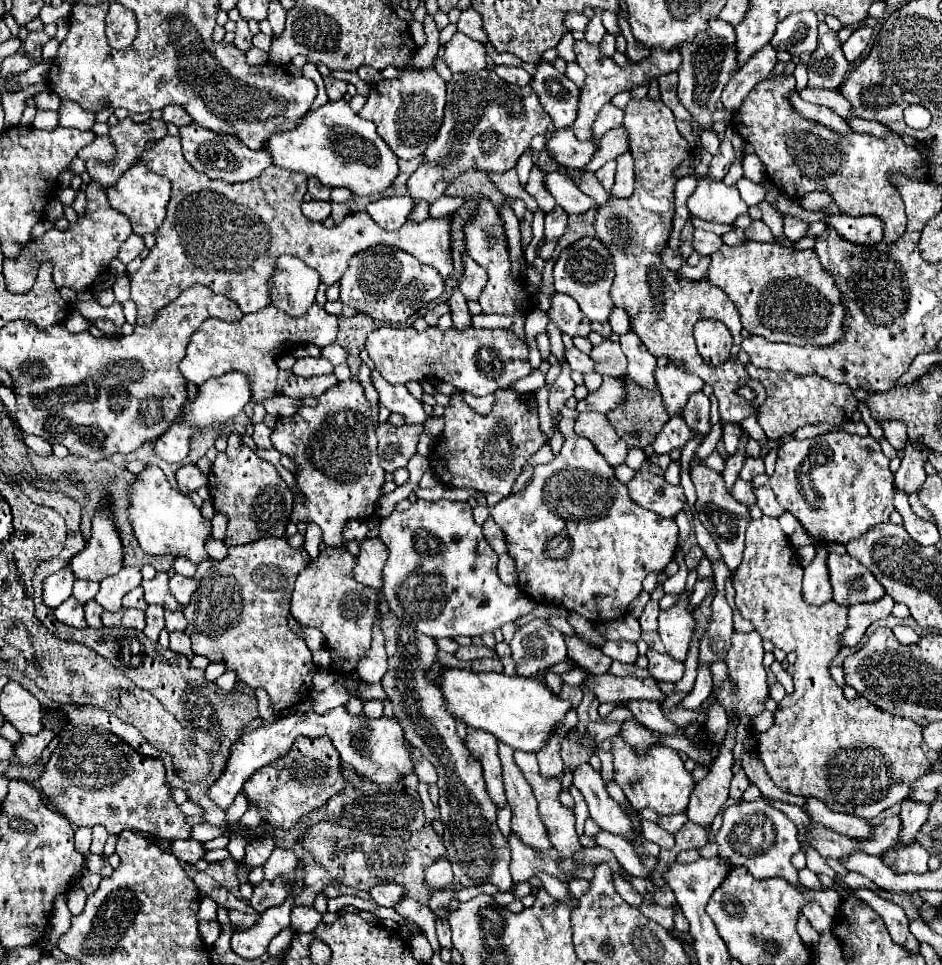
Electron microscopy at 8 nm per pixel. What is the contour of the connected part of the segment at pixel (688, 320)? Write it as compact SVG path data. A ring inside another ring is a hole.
M649 99L629 101L629 105L625 107L623 127L625 127L627 137L629 137L629 151L635 159L635 193L631 195L631 199L609 199L603 207L597 209L595 221L593 221L595 235L611 251L613 265L615 265L615 279L613 279L613 287L611 287L613 303L615 303L615 307L627 311L627 315L631 319L631 331L639 335L639 339L643 341L643 345L647 347L647 351L653 357L667 357L669 363L681 363L687 373L699 375L707 385L711 385L715 389L721 423L741 423L743 419L757 415L759 405L753 405L751 401L747 401L745 397L741 397L737 393L743 385L749 383L749 375L745 373L743 363L737 361L737 353L741 349L739 311L735 309L731 299L719 287L709 283L707 277L699 279L699 281L683 279L675 271L663 267L663 261L661 261L661 251L667 249L667 239L671 235L671 219L675 215L675 203L673 203L675 201L673 189L675 189L675 181L677 181L675 169L685 159L693 157L693 147L689 145L687 139L681 137L681 133L675 127L675 117L671 115L671 109L665 107L661 101L649 101ZM701 319L723 321L733 335L731 359L719 367L705 365L697 353L695 343L693 343L693 325Z

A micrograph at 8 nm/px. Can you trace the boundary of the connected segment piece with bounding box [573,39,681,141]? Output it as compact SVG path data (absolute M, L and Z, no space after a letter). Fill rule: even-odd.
M575 41L573 45L573 51L575 51L575 57L577 57L577 63L583 67L587 79L585 79L585 85L580 92L580 105L579 115L573 123L573 131L577 135L577 139L585 141L585 139L591 139L591 125L597 117L597 113L601 111L601 107L605 103L609 103L613 99L613 95L621 93L621 91L633 91L637 85L643 85L643 83L649 83L653 79L657 79L659 75L665 75L665 73L671 73L671 71L677 71L679 69L679 63L681 63L681 55L679 55L679 49L675 47L675 51L659 51L659 49L651 49L651 55L639 63L629 63L625 67L619 67L611 57L607 57L601 47L597 43L589 43L589 41Z

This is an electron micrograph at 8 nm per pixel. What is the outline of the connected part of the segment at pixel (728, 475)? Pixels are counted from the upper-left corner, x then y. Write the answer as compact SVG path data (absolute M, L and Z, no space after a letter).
M741 431L741 439L739 439L737 451L727 457L727 467L725 467L725 471L723 471L723 479L725 479L725 483L727 483L727 489L731 489L731 485L735 483L735 479L737 479L737 475L739 475L739 471L741 471L745 459L747 459L747 453L745 453L747 441L749 441L749 435L747 435L745 431Z

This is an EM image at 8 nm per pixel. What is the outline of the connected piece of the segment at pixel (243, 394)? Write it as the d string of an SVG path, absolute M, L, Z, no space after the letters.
M229 371L227 375L221 375L221 377L215 377L215 379L207 379L207 383L199 385L195 399L187 399L183 403L179 419L175 419L175 423L171 423L171 427L161 437L157 437L153 441L153 453L159 459L167 461L167 463L183 463L187 453L189 453L191 437L197 435L197 431L203 431L207 427L217 427L217 423L223 425L227 419L239 415L241 409L249 401L251 401L249 379L241 371Z

